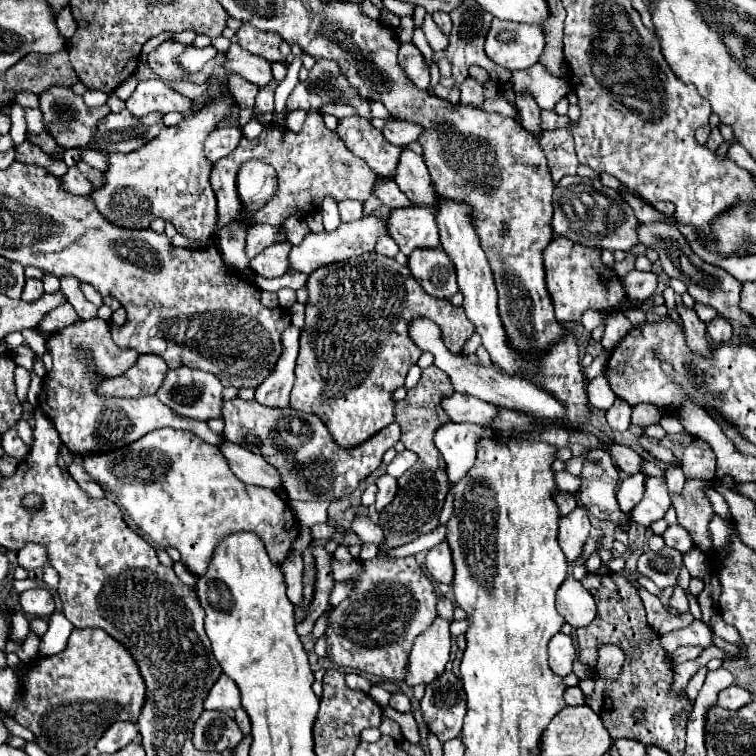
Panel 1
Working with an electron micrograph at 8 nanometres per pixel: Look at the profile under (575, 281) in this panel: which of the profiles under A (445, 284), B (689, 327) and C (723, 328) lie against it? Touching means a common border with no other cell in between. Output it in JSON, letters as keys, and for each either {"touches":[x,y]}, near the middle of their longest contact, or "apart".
{"A":"apart","B":"apart","C":"apart"}

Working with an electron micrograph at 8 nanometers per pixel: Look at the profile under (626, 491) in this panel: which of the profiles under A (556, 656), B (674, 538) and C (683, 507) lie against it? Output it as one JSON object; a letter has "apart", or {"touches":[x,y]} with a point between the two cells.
{"A":"apart","B":"apart","C":"apart"}

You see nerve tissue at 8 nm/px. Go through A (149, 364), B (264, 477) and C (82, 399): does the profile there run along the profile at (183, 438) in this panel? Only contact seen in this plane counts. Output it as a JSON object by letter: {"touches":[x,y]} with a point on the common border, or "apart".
{"A":"apart","B":{"touches":[241,479]},"C":{"touches":[152,431]}}

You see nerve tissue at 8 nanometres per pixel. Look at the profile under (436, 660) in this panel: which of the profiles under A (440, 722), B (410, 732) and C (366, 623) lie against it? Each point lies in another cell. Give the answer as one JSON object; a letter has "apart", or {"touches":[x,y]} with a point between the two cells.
{"A":{"touches":[436,677]},"B":"apart","C":{"touches":[412,645]}}

